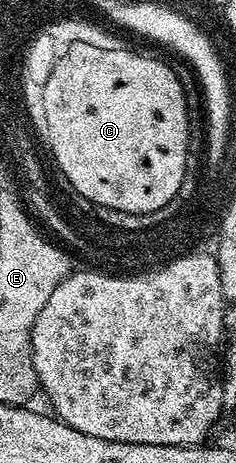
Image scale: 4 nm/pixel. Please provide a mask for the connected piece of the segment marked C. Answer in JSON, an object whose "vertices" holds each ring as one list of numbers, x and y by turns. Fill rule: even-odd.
{"vertices":[[77,45,69,52,69,58,53,70,53,78,49,78,49,90,45,90,45,110,49,110,49,138,53,138,53,146,48,153,57,161,59,169,76,194,81,194,94,207,105,207,119,212,145,214,161,209,176,197,189,162,189,106,185,103,185,90,177,79,177,74,165,62,157,58,148,58,145,54,136,54,133,50,117,50,104,47,96,50,92,46]]}

